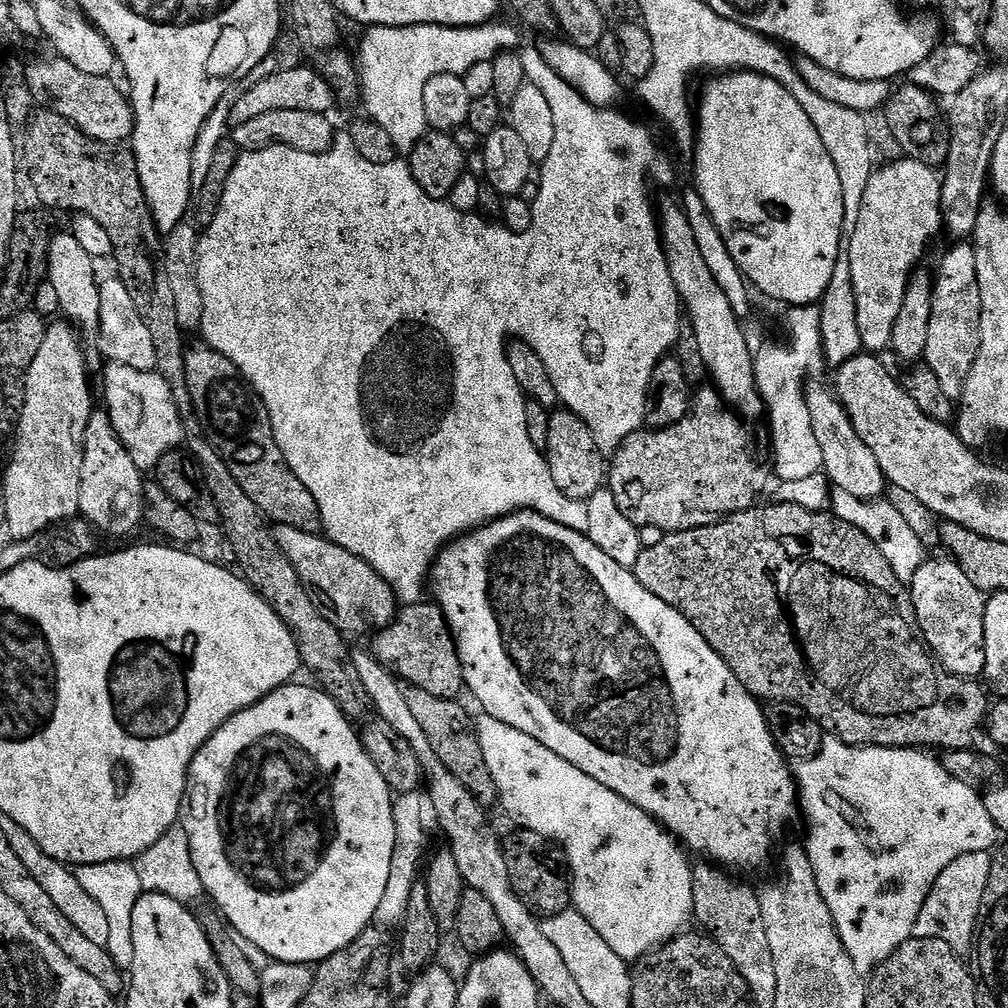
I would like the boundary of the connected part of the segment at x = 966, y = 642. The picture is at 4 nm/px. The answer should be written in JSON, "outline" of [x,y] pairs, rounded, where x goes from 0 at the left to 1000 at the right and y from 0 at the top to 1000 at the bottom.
{"outline":[[[918,555],[911,569],[907,569],[905,574],[903,586],[911,621],[917,630],[917,638],[939,667],[957,673],[972,673],[976,671],[978,661],[978,591],[966,581],[966,577],[962,577],[962,573],[958,573],[958,569],[954,569],[947,556],[936,555]]]}

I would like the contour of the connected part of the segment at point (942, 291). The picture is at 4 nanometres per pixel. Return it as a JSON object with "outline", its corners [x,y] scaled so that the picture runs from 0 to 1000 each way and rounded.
{"outline":[[[952,240],[933,258],[933,267],[927,270],[925,311],[922,338],[916,356],[931,375],[935,387],[942,395],[951,394],[953,386],[966,361],[972,342],[972,313],[974,296],[970,296],[970,260],[966,260],[963,241]]]}

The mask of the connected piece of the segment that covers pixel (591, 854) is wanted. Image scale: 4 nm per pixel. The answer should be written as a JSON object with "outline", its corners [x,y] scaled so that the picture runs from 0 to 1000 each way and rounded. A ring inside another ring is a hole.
{"outline":[[[489,710],[477,711],[470,721],[484,767],[492,777],[495,801],[500,801],[505,812],[519,824],[538,827],[559,841],[567,871],[567,901],[593,923],[601,938],[620,954],[631,954],[676,928],[688,913],[688,857],[683,854],[684,846],[675,834],[641,808],[641,804],[621,796],[621,792],[609,788],[609,784],[550,748],[550,744],[542,744],[542,740],[526,732],[526,728],[518,728],[518,724],[510,724],[510,720],[502,720],[502,716],[494,716]]]}

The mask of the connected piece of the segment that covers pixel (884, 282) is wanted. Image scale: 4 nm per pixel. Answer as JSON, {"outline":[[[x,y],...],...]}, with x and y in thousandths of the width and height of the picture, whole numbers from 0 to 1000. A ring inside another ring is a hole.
{"outline":[[[892,158],[866,170],[859,192],[855,192],[851,220],[843,223],[839,234],[839,256],[843,260],[847,284],[851,331],[857,345],[865,351],[876,350],[876,345],[882,344],[901,278],[911,262],[909,258],[916,254],[919,240],[935,228],[934,172],[911,159]]]}

